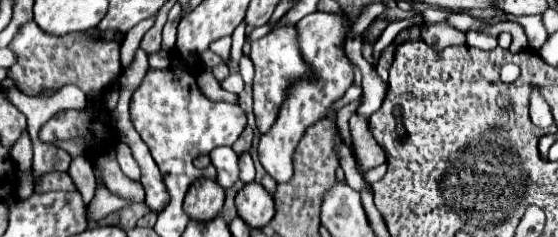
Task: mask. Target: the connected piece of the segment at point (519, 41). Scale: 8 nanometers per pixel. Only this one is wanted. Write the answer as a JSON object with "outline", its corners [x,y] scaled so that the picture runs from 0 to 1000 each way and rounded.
{"outline":[[[918,89],[914,97],[896,97],[889,105],[889,139],[896,131],[914,131],[918,139],[918,215],[935,215],[943,207],[946,173],[943,173],[943,139],[935,114],[925,114]]]}

